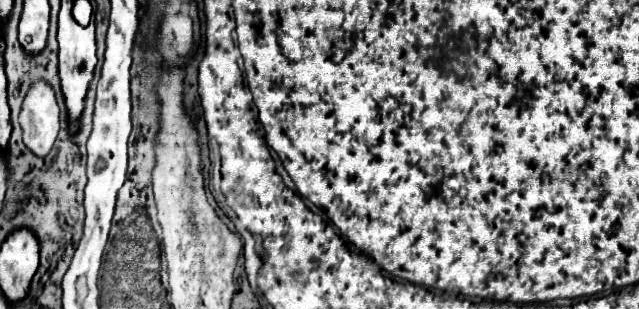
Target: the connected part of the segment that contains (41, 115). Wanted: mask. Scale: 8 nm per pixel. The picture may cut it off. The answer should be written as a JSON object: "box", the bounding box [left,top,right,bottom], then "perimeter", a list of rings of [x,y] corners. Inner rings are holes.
{"box":[20,83,60,157],"perimeter":[[[32,83],[20,111],[24,145],[38,157],[48,155],[60,131],[60,107],[50,83]]]}

